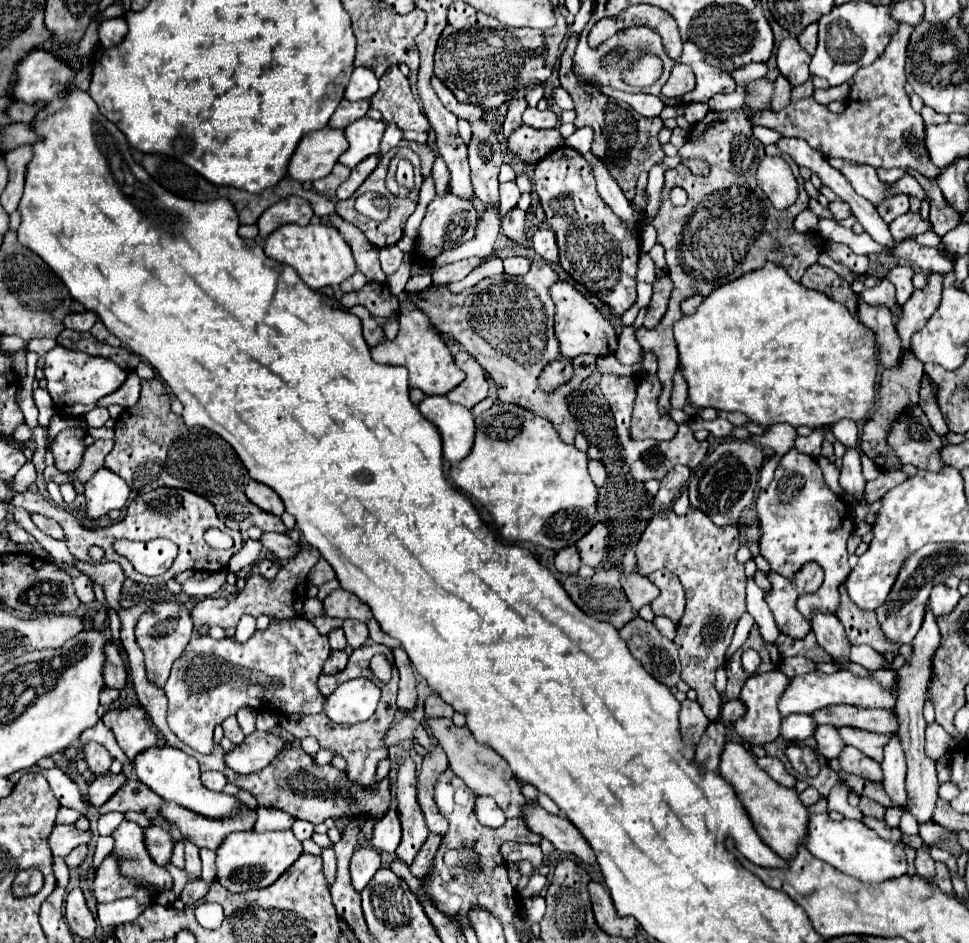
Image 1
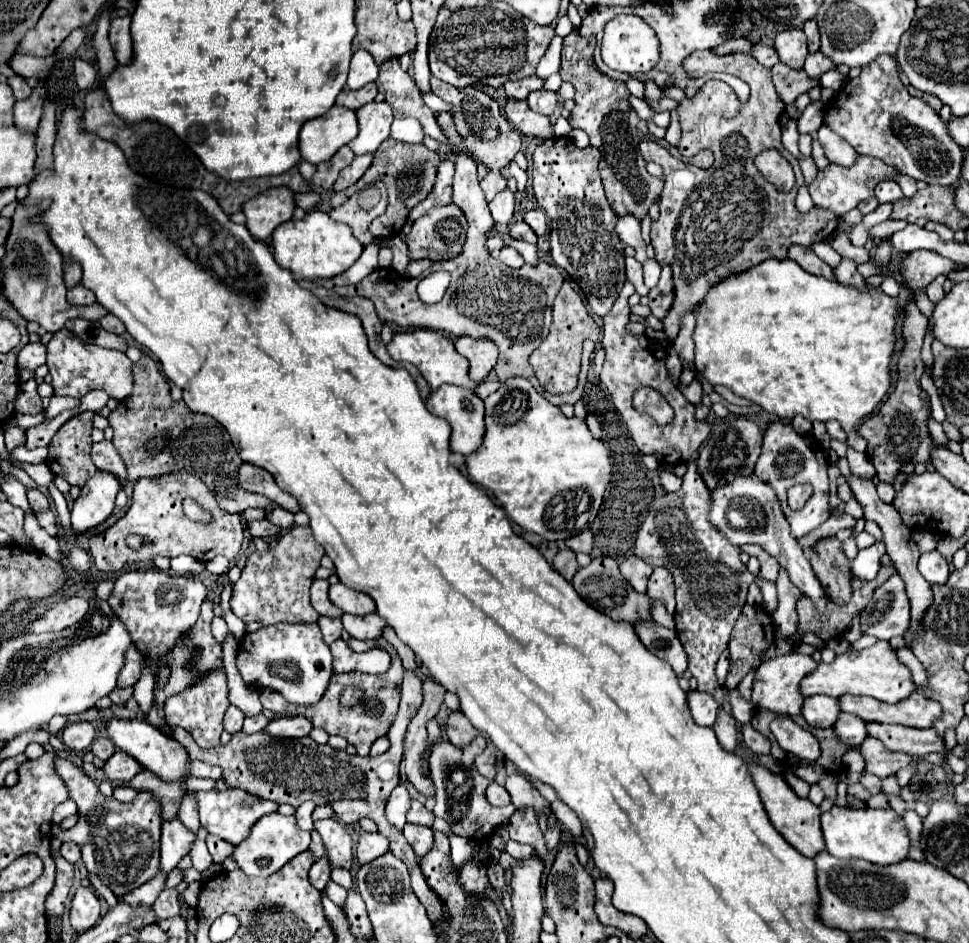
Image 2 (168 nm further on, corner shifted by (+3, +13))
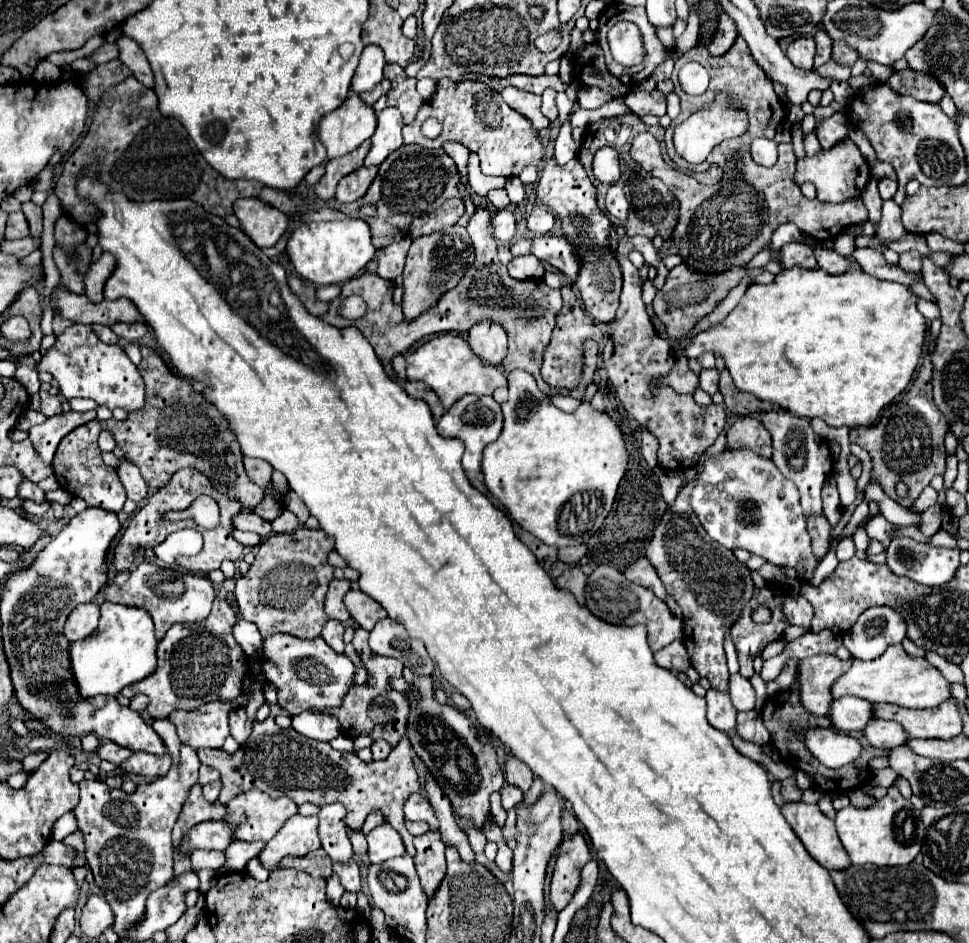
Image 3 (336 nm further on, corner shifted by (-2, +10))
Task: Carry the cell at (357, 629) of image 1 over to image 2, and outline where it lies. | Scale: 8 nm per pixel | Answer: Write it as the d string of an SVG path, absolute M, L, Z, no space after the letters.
M344 613L342 625L354 639L376 639L376 637L380 637L382 629L386 627L384 619L380 619L376 613L370 613L364 617Z

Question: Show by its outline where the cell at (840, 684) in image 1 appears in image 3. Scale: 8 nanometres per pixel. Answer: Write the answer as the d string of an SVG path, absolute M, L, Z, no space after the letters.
M901 644L889 646L875 660L853 660L849 672L845 672L833 686L833 696L861 696L869 702L891 702L905 708L935 708L951 698L951 682L931 666L925 658L909 656Z

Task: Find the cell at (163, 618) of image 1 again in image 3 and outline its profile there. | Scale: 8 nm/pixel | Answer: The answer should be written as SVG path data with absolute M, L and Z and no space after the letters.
M143 562L139 564L133 572L131 578L123 584L107 584L101 590L105 594L105 598L109 602L119 602L125 606L137 606L137 608L145 608L149 610L149 614L153 616L155 622L155 634L161 640L165 636L165 632L169 630L169 626L177 624L177 622L203 622L209 616L215 592L213 592L213 584L199 574L193 572L177 572L171 568L163 568L155 562Z

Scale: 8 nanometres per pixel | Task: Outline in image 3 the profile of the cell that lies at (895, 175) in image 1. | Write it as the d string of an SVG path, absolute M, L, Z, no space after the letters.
M845 138L831 146L829 150L819 150L815 156L805 156L797 160L795 182L813 182L817 188L817 198L823 202L845 202L849 198L861 196L867 186L867 160L861 156L859 148L851 138Z

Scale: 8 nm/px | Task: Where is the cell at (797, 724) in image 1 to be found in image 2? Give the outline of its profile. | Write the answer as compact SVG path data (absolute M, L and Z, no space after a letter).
M812 695L804 699L802 705L802 717L812 727L832 727L836 721L836 715L840 713L836 699L828 695Z

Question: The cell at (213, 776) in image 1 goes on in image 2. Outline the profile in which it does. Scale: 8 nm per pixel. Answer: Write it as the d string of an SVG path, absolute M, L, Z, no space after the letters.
M192 761L192 775L194 777L210 777L210 779L220 779L222 771L216 765L208 765L204 761Z

